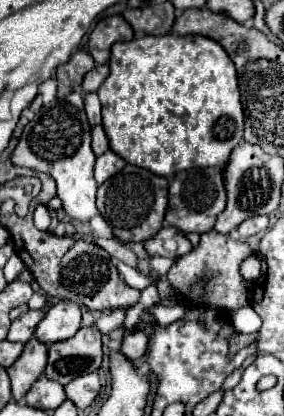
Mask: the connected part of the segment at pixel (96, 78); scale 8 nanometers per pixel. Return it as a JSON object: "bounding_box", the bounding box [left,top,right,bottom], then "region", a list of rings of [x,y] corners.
{"bounding_box":[82,66,108,92],"region":[[[96,66],[94,70],[90,70],[86,76],[84,76],[84,82],[82,82],[82,90],[84,92],[96,92],[102,82],[106,80],[108,76],[108,66]]]}

